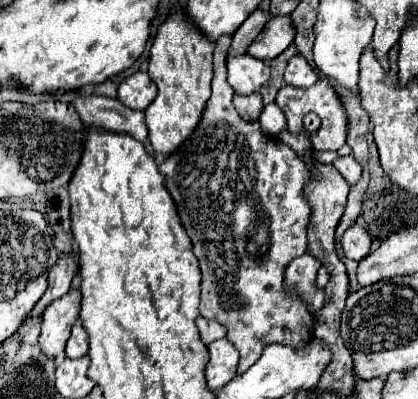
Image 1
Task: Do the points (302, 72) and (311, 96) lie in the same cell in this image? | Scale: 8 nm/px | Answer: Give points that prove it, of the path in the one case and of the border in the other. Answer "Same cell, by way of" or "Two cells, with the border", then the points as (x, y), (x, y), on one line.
Two cells, with the border (285, 84), (294, 87), (311, 87), (312, 85), (314, 85), (314, 83), (316, 83), (316, 81), (319, 81), (319, 78), (321, 76)

